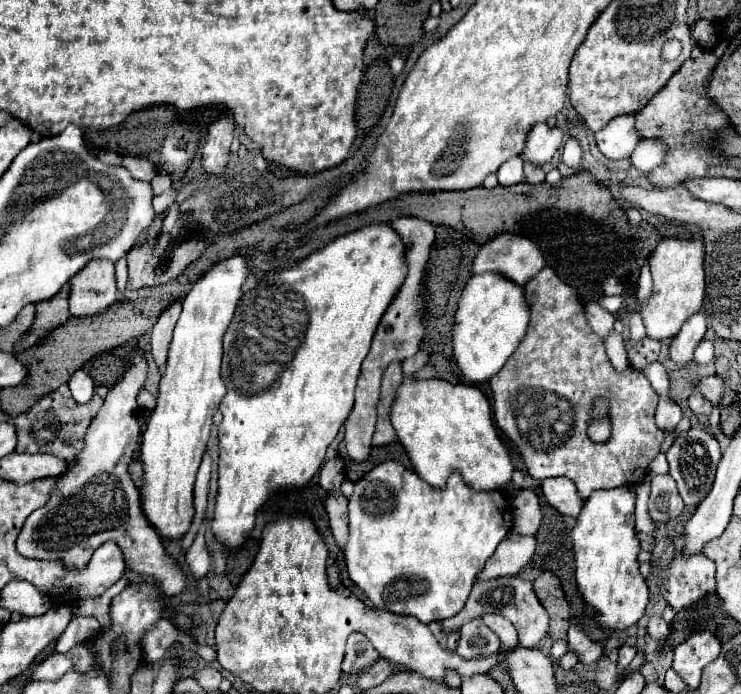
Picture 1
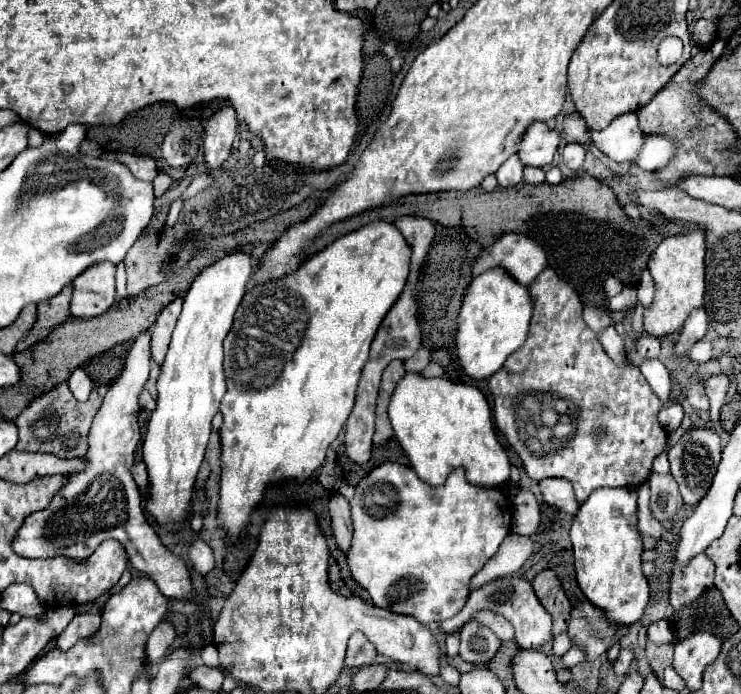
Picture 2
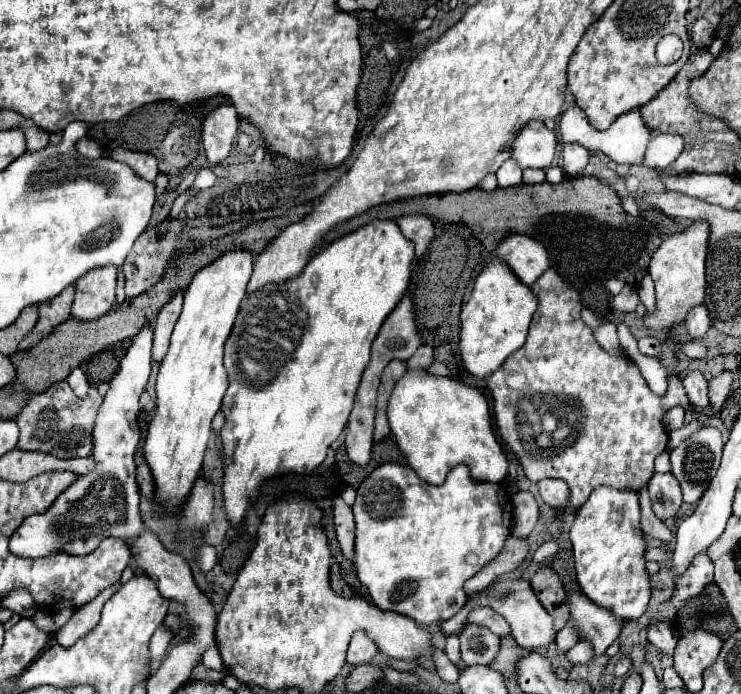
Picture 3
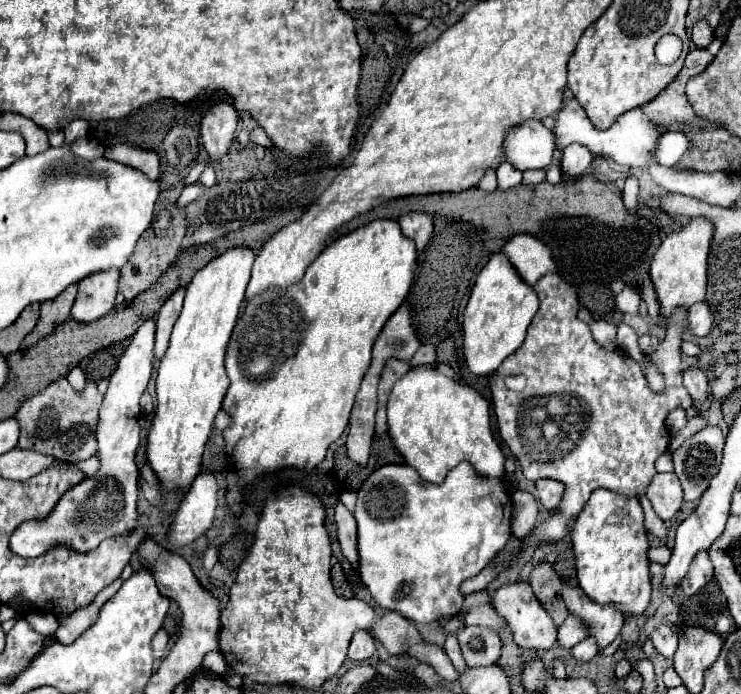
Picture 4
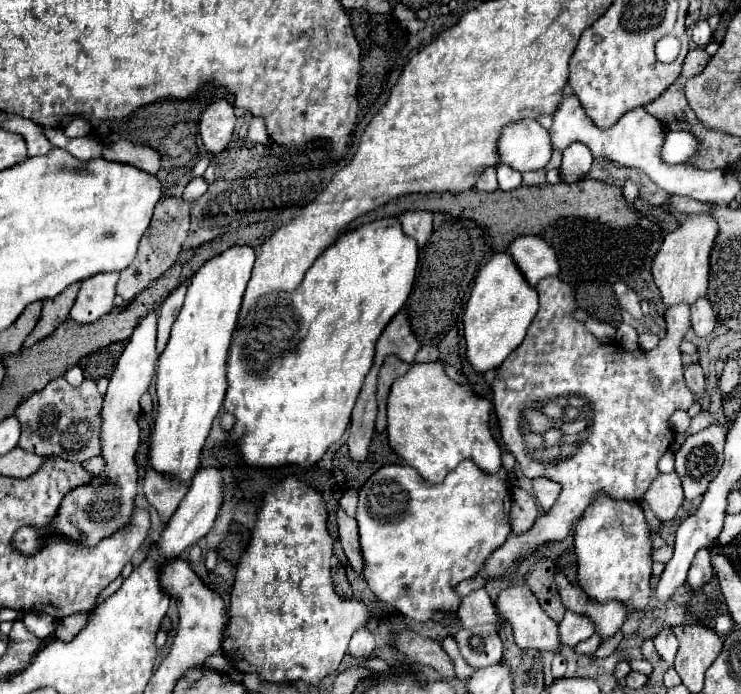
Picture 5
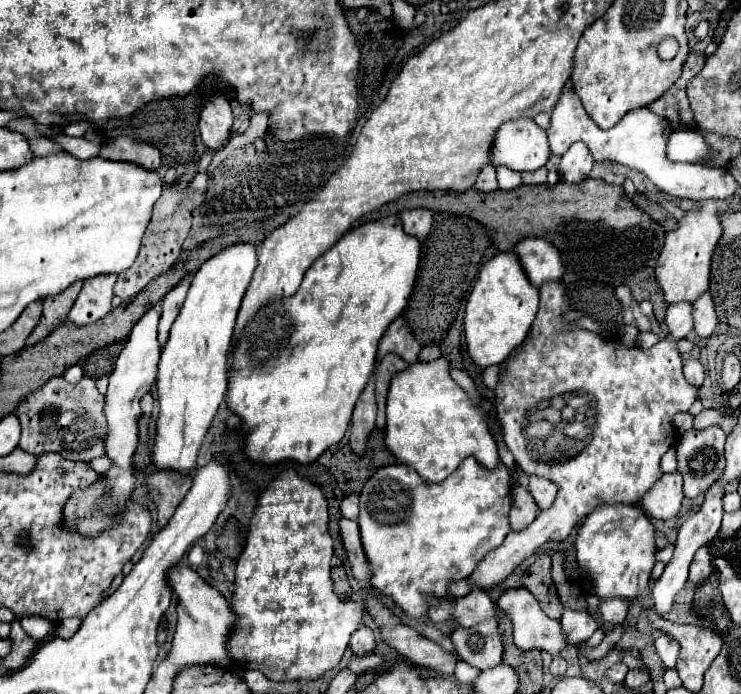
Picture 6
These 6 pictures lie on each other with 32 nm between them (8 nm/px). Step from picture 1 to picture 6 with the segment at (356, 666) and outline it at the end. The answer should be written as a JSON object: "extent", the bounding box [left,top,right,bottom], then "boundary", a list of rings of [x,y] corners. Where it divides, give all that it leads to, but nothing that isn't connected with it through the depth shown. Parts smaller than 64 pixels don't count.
{"extent":[350,626,376,656],"boundary":[[[360,626],[350,640],[350,650],[354,652],[354,656],[366,656],[376,648],[376,634],[372,628],[368,626]]]}

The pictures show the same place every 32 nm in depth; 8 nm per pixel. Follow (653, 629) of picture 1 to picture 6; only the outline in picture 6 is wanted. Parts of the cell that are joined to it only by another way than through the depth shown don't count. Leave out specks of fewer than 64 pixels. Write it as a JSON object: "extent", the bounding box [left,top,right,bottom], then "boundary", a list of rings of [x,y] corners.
{"extent":[654,634,680,668],"boundary":[[[660,634],[660,636],[654,640],[654,646],[656,646],[656,652],[658,652],[658,656],[662,658],[664,666],[666,666],[666,668],[674,668],[674,666],[676,666],[678,652],[680,652],[680,644],[678,644],[670,634]]]}

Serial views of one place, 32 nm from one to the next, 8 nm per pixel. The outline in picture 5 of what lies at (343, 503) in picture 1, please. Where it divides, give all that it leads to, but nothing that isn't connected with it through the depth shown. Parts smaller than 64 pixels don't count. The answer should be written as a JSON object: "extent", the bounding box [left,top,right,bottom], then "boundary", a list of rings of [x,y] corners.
{"extent":[336,508,364,578],"boundary":[[[338,508],[336,512],[336,522],[338,522],[338,534],[340,534],[340,544],[342,550],[352,566],[352,570],[362,578],[362,570],[364,570],[364,562],[362,562],[362,554],[360,554],[360,538],[358,538],[358,524],[352,516],[348,516],[342,508]]]}

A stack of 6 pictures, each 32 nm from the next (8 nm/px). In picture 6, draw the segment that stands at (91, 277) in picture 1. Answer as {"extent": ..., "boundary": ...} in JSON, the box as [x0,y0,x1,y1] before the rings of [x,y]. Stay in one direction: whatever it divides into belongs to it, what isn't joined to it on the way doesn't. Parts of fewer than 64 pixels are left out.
{"extent":[68,274,118,326],"boundary":[[[118,274],[94,276],[92,280],[86,280],[68,314],[68,320],[72,320],[78,326],[84,326],[106,316],[112,310],[116,280],[118,280]]]}

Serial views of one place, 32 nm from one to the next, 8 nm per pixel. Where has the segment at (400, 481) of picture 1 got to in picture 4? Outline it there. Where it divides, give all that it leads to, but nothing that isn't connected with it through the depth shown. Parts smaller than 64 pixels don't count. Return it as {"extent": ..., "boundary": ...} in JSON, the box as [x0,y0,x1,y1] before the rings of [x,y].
{"extent":[354,462,512,624],"boundary":[[[462,462],[454,470],[450,470],[442,484],[424,482],[408,464],[386,464],[382,468],[374,470],[366,478],[366,482],[360,486],[360,490],[358,490],[354,518],[358,522],[358,574],[360,574],[360,580],[370,590],[374,602],[380,608],[400,612],[402,616],[410,618],[416,624],[430,624],[430,622],[436,622],[440,618],[442,620],[452,618],[452,616],[456,616],[462,610],[462,604],[464,604],[464,596],[460,592],[460,584],[464,580],[476,576],[506,546],[506,542],[510,540],[510,536],[512,536],[512,532],[510,532],[510,516],[512,516],[512,502],[510,502],[508,492],[502,486],[502,480],[490,480],[490,478],[478,476],[468,462]]]}

